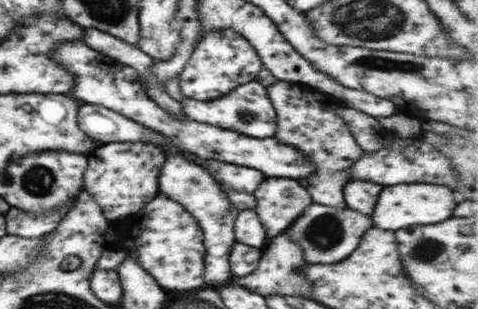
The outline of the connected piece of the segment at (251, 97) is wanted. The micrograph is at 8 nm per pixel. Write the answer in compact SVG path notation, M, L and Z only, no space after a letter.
M257 80L241 84L220 98L199 101L184 97L177 100L181 104L183 112L192 120L205 122L218 128L228 128L234 132L242 132L246 136L254 138L268 138L274 136L277 128L277 112L268 96L267 87Z

